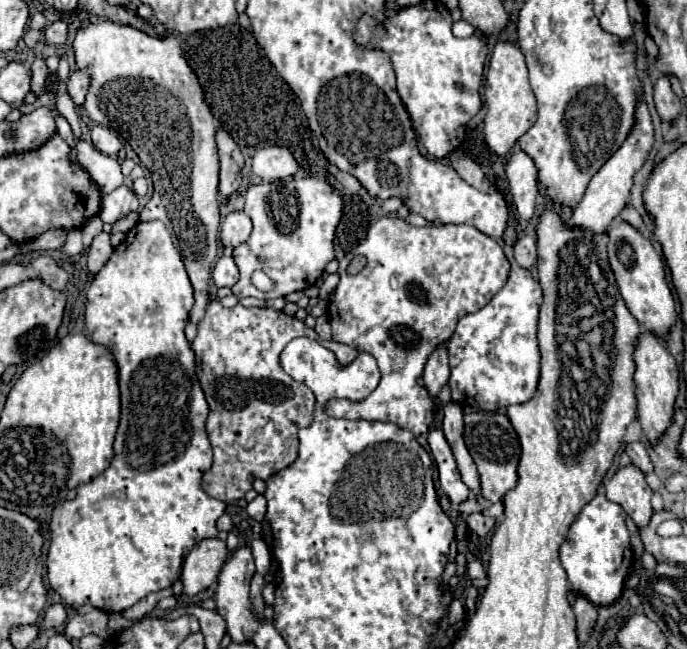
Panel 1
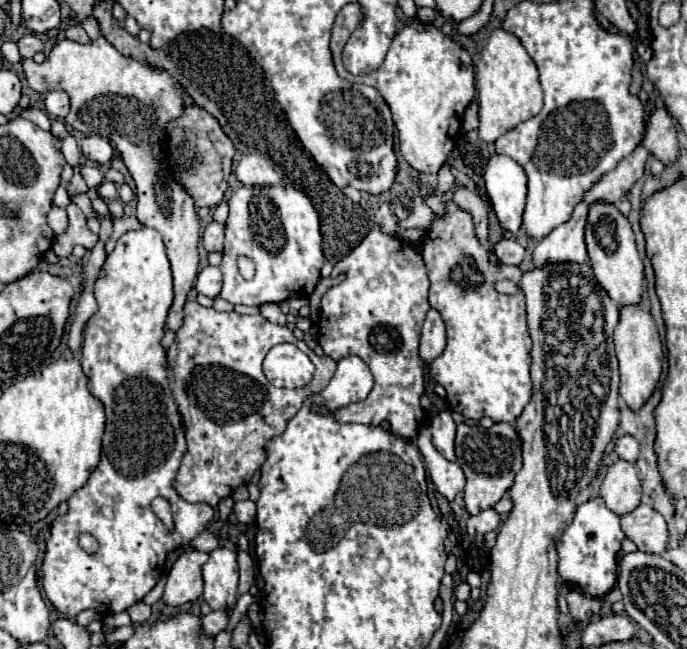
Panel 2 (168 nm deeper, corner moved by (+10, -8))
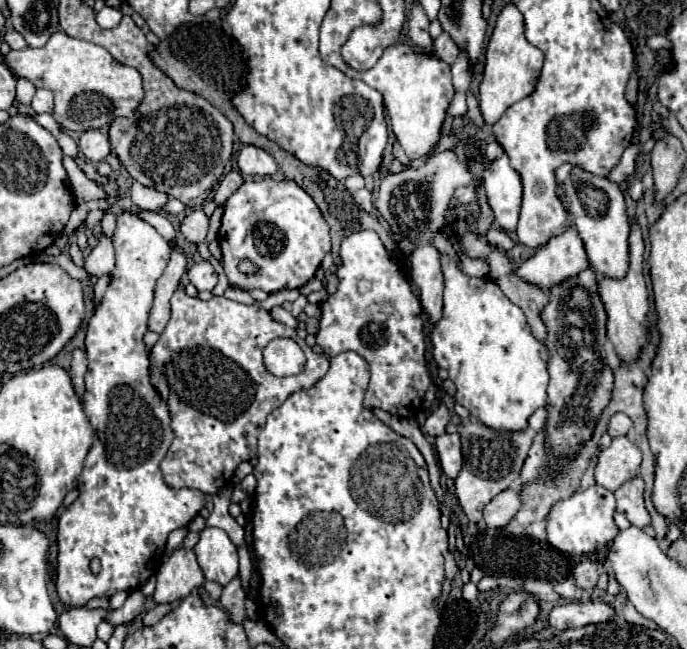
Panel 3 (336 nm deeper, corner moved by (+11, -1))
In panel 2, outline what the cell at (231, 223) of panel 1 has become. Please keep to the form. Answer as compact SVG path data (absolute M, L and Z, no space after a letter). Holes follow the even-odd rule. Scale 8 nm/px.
M219 222L207 224L203 230L203 246L207 252L223 252L223 240L225 240L225 226Z

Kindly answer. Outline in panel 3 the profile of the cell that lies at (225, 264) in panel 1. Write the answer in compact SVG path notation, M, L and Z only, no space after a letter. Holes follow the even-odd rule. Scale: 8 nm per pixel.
M194 263L188 269L188 279L198 291L212 291L216 287L218 275L216 275L212 263Z

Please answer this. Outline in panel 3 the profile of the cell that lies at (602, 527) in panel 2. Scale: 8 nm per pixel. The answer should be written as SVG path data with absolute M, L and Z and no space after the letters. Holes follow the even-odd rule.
M592 485L584 491L574 493L568 499L562 499L560 503L554 503L546 517L548 543L572 557L584 557L584 555L602 557L604 549L608 549L610 541L618 535L618 527L612 519L614 509L616 509L614 493L600 485Z

